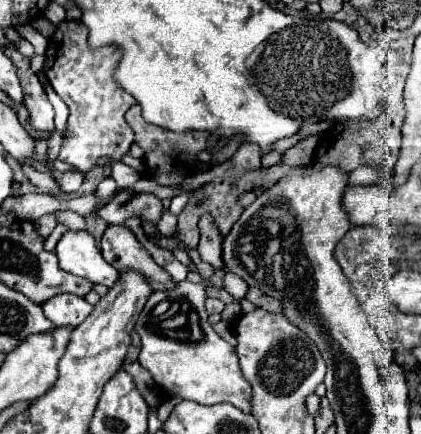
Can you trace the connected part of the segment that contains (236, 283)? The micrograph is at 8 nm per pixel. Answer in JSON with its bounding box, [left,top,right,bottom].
[224,273,248,301]

